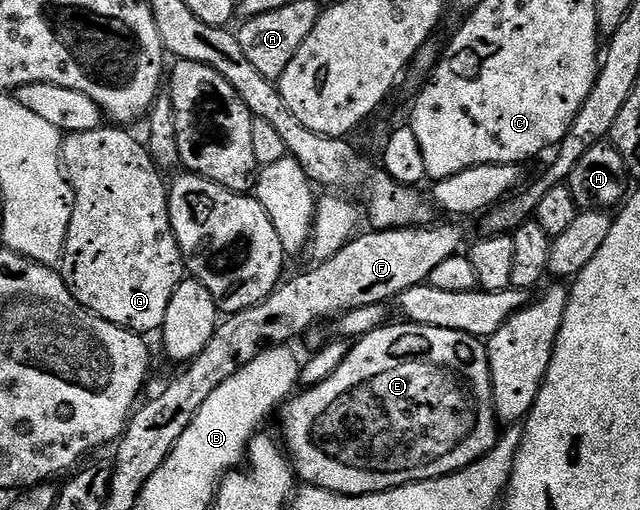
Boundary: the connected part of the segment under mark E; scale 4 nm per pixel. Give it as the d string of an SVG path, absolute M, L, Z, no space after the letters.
M400 320L400 323L379 326L374 332L359 339L349 352L348 358L339 359L338 365L326 380L317 386L301 389L299 393L288 399L282 407L284 414L283 445L291 459L292 469L301 483L317 486L335 494L380 494L383 490L393 490L411 482L425 482L441 478L447 474L456 474L459 470L467 470L470 464L480 461L485 454L491 452L498 441L498 419L492 399L492 381L490 380L490 364L488 348L481 339L470 336L466 332L450 332L450 328L430 328L417 322Z

